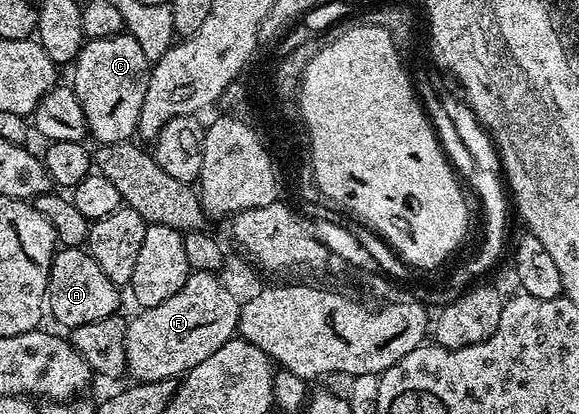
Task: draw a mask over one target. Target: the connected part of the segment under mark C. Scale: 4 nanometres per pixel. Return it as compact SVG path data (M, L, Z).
M123 33L83 42L82 52L74 60L72 70L72 86L80 101L80 109L84 109L89 134L95 135L99 144L133 140L148 78L148 60L136 37Z

